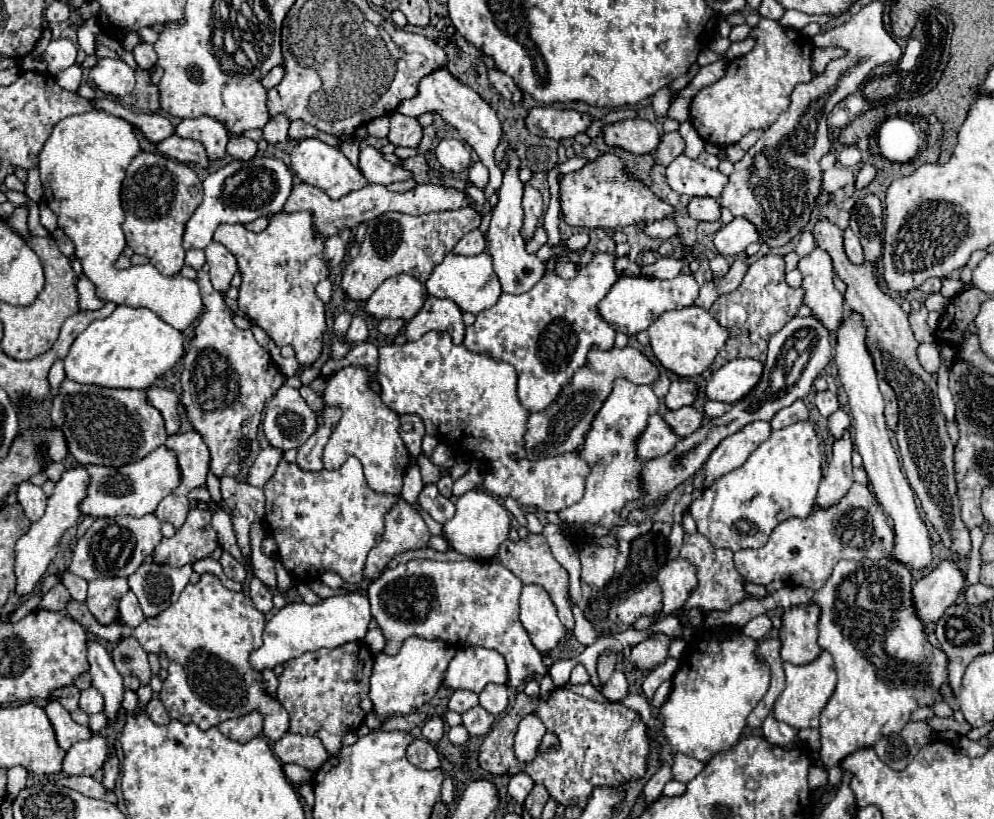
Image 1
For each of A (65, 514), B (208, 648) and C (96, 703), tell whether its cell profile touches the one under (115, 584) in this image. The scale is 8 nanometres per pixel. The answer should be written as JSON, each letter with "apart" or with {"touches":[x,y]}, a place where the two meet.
{"A":"apart","B":{"touches":[96,619]},"C":"apart"}

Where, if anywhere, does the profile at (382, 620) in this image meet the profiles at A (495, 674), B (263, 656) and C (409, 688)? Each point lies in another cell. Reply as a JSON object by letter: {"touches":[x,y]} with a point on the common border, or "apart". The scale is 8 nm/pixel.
{"A":{"touches":[491,649]},"B":{"touches":[369,609]},"C":{"touches":[419,637]}}

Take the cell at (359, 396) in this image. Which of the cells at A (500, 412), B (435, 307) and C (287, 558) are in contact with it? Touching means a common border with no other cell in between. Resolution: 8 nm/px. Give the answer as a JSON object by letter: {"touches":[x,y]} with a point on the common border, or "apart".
{"A":{"touches":[387,406]},"B":"apart","C":{"touches":[363,475]}}

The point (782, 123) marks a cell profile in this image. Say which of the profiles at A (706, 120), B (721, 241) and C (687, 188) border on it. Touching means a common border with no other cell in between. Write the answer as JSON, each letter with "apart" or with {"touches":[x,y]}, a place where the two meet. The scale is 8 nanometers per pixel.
{"A":{"touches":[790,101]},"B":{"touches":[752,222]},"C":{"touches":[724,187]}}

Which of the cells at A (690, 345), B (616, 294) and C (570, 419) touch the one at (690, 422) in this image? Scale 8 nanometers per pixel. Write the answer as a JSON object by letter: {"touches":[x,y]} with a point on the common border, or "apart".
{"A":"apart","B":"apart","C":"apart"}

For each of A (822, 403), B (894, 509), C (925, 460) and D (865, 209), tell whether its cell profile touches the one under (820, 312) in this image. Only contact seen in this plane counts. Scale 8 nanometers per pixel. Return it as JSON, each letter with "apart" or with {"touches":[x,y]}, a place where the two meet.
{"A":"apart","B":{"touches":[840,323]},"C":{"touches":[829,257]},"D":"apart"}

